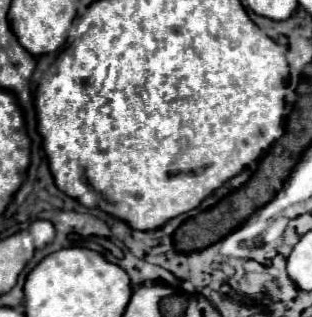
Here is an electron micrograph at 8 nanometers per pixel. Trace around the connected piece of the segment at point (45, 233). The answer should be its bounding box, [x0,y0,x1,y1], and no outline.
[31,221,55,249]

